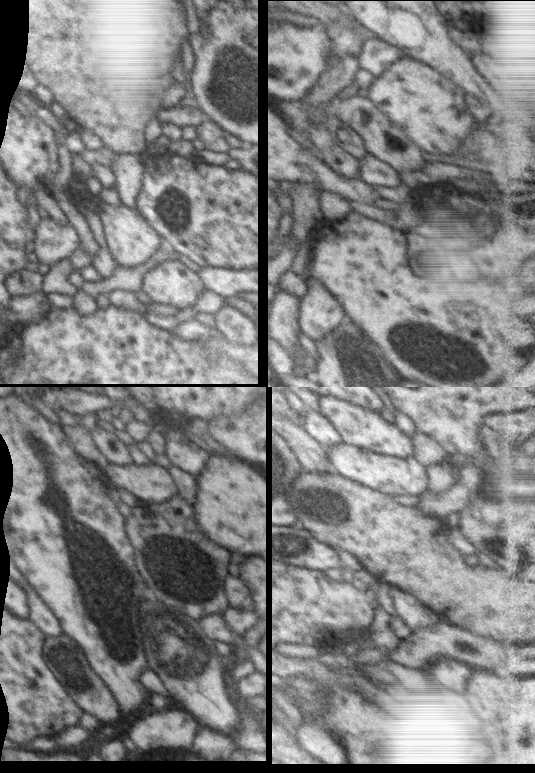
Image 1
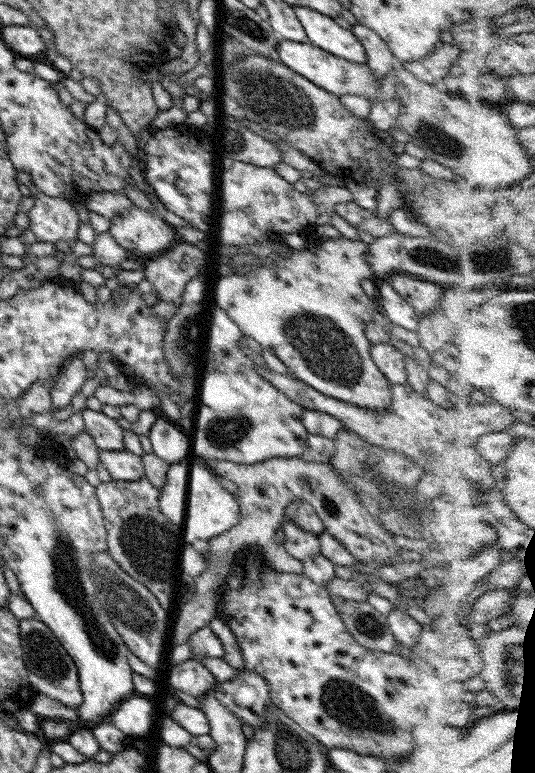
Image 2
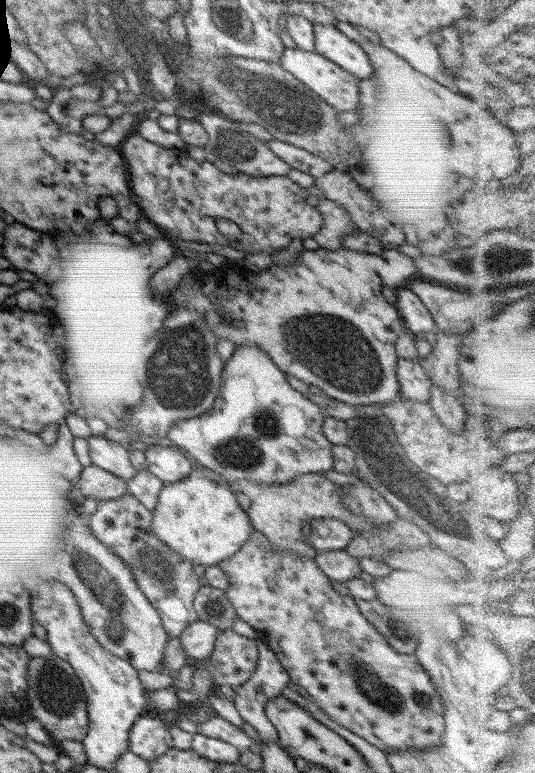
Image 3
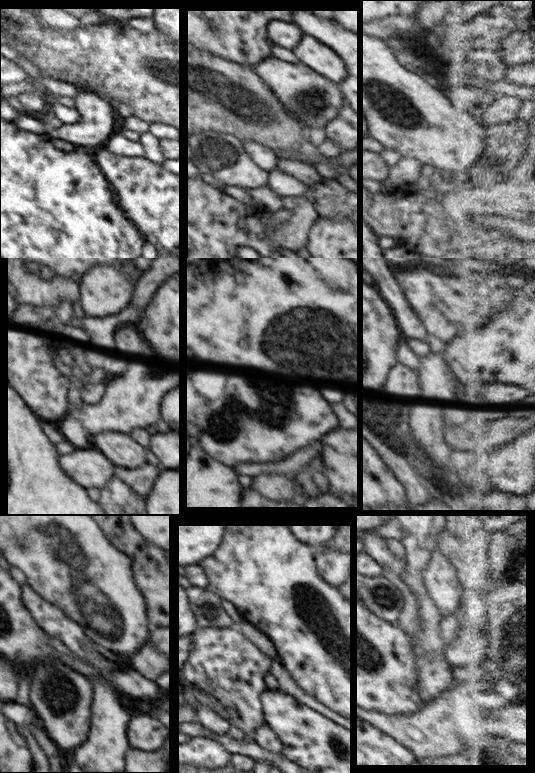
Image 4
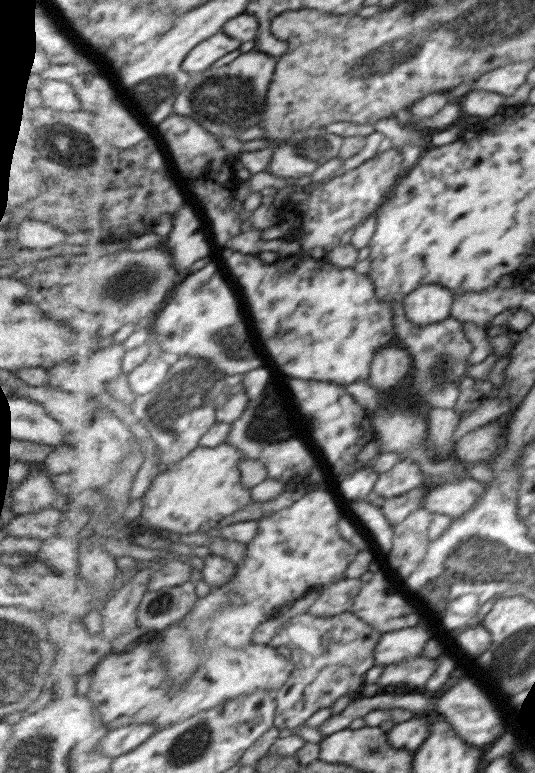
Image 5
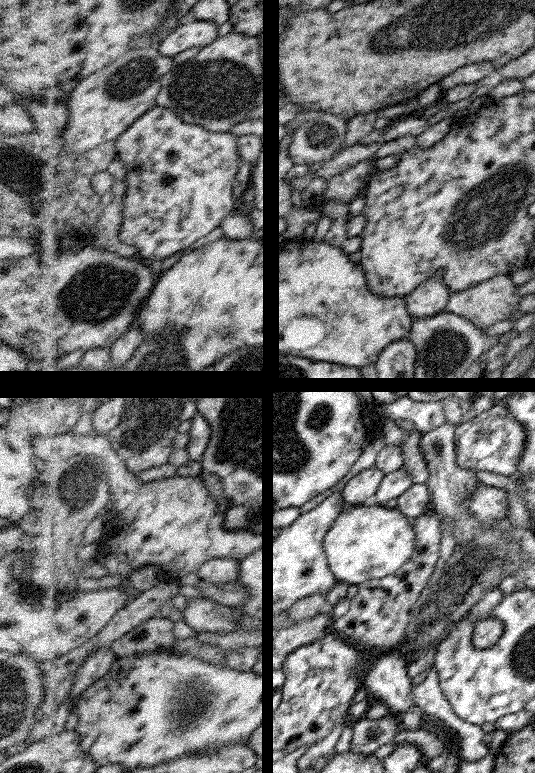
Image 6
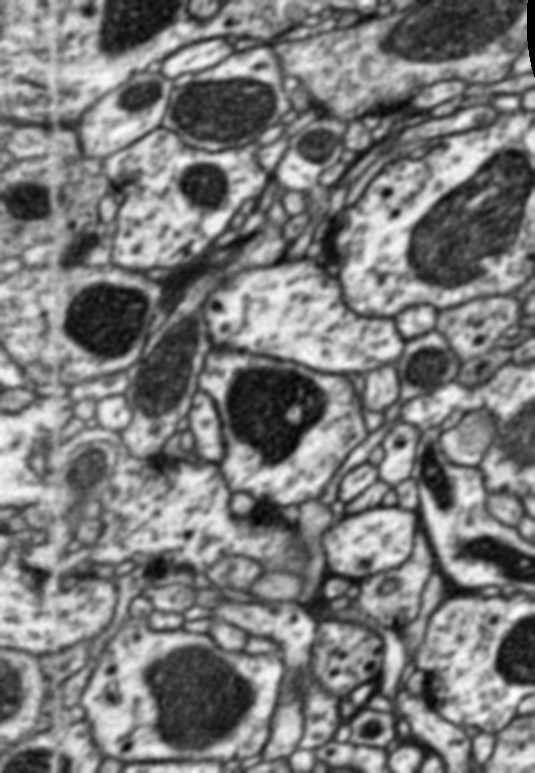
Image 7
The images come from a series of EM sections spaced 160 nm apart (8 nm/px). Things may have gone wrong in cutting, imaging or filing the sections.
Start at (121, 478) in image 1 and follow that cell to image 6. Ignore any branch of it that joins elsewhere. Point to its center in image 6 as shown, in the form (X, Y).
(489, 504)

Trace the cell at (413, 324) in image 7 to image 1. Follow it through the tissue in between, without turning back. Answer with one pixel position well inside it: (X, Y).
(132, 243)

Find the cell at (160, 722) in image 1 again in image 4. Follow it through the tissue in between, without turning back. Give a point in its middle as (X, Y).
(145, 733)

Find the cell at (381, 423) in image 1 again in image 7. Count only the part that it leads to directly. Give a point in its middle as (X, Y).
(198, 57)

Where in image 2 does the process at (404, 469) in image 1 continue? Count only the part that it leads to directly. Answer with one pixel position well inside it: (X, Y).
(336, 76)

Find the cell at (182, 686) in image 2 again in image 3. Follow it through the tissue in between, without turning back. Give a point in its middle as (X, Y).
(269, 679)

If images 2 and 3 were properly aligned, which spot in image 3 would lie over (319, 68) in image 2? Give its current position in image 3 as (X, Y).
(329, 78)

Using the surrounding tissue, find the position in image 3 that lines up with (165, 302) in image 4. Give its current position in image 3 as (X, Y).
(177, 290)

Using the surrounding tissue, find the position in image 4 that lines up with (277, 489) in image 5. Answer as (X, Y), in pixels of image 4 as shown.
(286, 476)

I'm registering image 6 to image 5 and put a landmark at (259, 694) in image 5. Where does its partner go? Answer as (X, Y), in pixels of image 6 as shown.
(235, 724)

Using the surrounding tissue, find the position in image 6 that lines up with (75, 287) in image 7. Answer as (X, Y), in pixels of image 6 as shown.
(70, 271)

